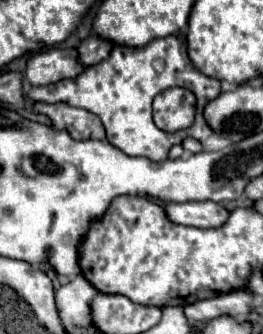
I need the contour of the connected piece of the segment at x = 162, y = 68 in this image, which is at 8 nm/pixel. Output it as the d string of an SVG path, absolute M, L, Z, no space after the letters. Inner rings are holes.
M176 36L156 38L144 48L126 48L126 46L114 46L110 52L110 58L92 66L84 68L80 76L64 78L58 84L48 86L26 86L26 98L30 102L66 102L76 108L84 108L92 114L96 114L104 128L106 138L110 144L126 152L128 156L144 156L154 162L166 160L168 150L172 144L180 144L186 136L192 136L200 142L204 142L212 130L208 128L202 110L204 104L214 100L220 94L220 82L216 78L204 76L200 70L194 68L186 54L186 44ZM172 86L184 86L186 90L196 94L196 108L200 110L200 120L194 122L194 126L178 130L178 132L164 132L154 126L152 122L152 100L156 94L164 92Z

